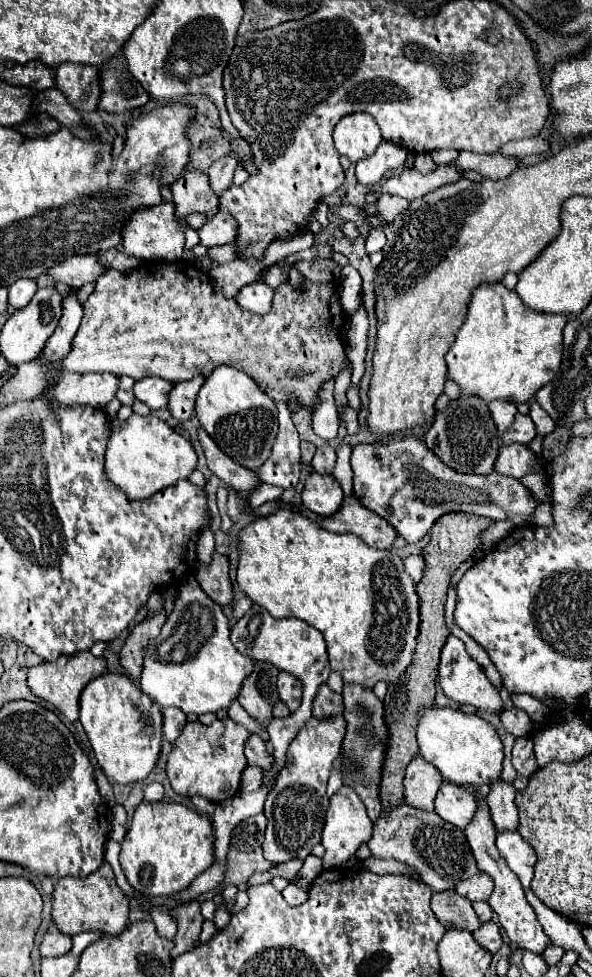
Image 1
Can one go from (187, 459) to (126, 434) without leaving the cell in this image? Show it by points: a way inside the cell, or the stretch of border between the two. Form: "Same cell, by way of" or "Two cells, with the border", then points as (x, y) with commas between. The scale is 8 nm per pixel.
Same cell, by way of (175, 451)

